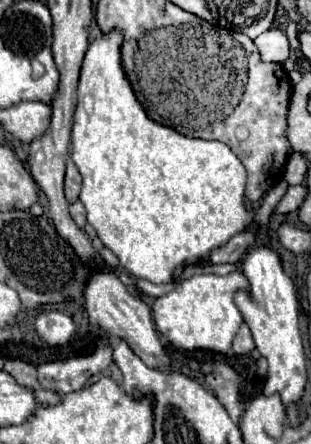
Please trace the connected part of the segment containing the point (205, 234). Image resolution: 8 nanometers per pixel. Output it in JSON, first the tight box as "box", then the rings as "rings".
{"box":[72,29,252,283],"rings":[[[110,29],[108,33],[100,33],[88,47],[84,63],[82,63],[82,71],[80,71],[80,85],[78,85],[78,107],[76,107],[76,115],[74,115],[74,127],[72,127],[72,161],[76,163],[80,175],[82,175],[82,191],[80,191],[80,201],[86,207],[86,215],[88,215],[88,223],[96,229],[98,237],[102,239],[102,243],[120,259],[120,267],[124,267],[130,275],[138,277],[138,279],[148,279],[152,283],[170,283],[172,281],[172,271],[178,265],[194,265],[196,259],[208,255],[208,251],[212,251],[212,247],[222,247],[232,235],[240,233],[244,229],[244,223],[248,223],[252,219],[252,215],[246,211],[244,207],[244,185],[246,185],[246,169],[240,163],[240,159],[230,151],[228,145],[220,143],[220,141],[208,141],[208,139],[194,139],[194,137],[184,137],[178,131],[164,127],[160,123],[154,123],[144,107],[140,105],[140,101],[136,99],[136,93],[124,73],[122,67],[122,55],[120,55],[120,47],[122,47],[122,31],[120,29]]]}

